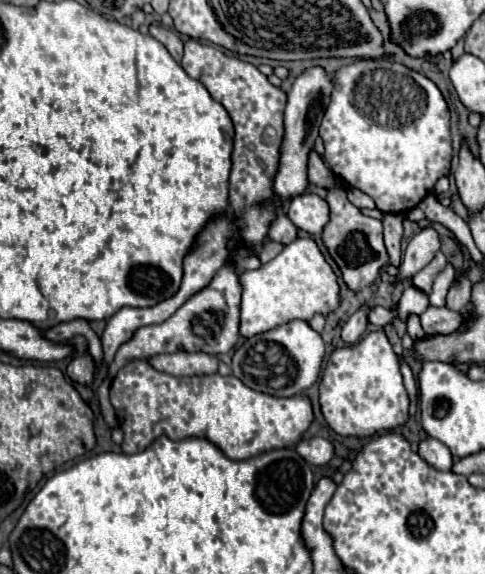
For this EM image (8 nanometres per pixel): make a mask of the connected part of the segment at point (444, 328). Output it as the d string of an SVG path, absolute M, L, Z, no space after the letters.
M430 306L420 318L422 318L422 328L426 334L430 334L430 332L432 334L450 334L464 322L462 314L452 312L446 306L442 306L442 308Z

